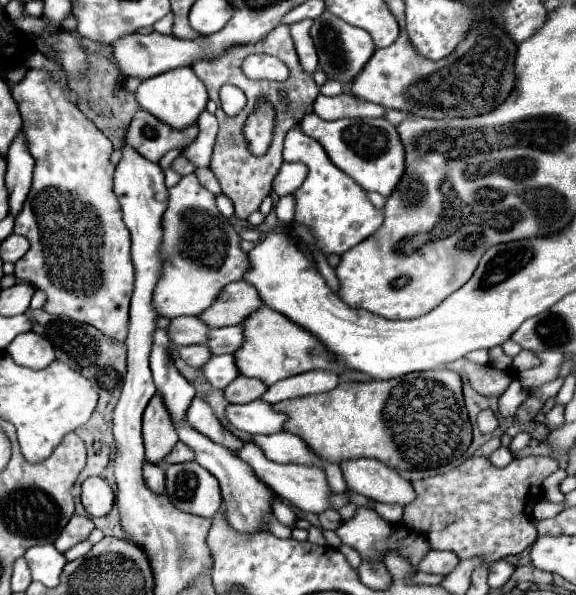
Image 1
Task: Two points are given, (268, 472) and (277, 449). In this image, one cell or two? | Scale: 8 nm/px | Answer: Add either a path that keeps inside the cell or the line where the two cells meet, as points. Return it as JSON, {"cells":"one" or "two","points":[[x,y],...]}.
{"cells":"two","points":[[250,442],[254,443],[254,445],[257,445],[264,452],[264,455],[271,462],[274,463],[296,465],[319,464],[319,466],[323,466]]}

